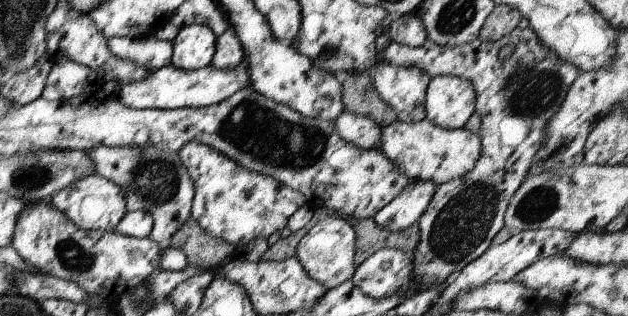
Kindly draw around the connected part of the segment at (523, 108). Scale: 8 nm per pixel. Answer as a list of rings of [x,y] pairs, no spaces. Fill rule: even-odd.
[[[529,26],[523,30],[517,27],[511,34],[504,35],[494,42],[477,38],[455,47],[440,46],[429,39],[418,48],[402,46],[392,41],[382,49],[380,59],[392,66],[419,68],[426,72],[431,80],[437,76],[457,76],[471,82],[476,93],[476,111],[482,116],[479,133],[482,139],[482,156],[463,179],[454,179],[438,185],[427,209],[417,221],[419,241],[412,252],[412,272],[408,283],[408,291],[415,294],[426,286],[438,288],[440,284],[448,283],[492,245],[492,239],[504,228],[504,215],[513,194],[523,183],[536,151],[546,138],[547,122],[561,107],[566,93],[575,78],[581,75],[581,71],[545,47]],[[509,43],[514,46],[514,52],[502,60],[499,54]]]

